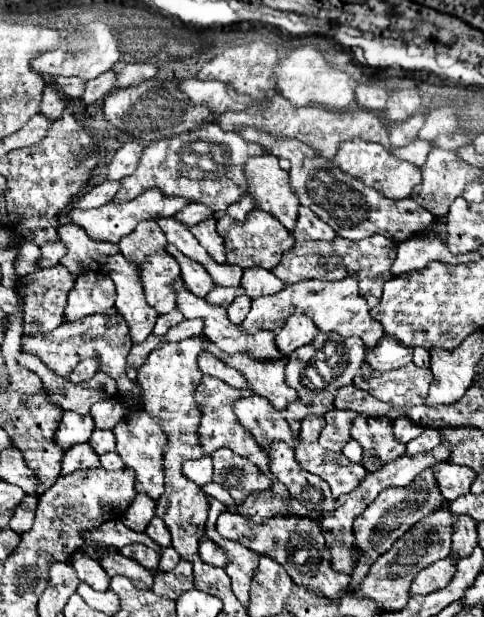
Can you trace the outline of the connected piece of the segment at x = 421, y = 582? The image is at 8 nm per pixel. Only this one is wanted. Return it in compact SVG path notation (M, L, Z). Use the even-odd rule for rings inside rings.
M439 560L427 568L423 568L417 578L411 582L409 586L409 596L425 596L425 594L431 594L433 590L445 586L445 582L449 582L449 578L453 578L453 570L455 566L449 566L449 562L445 560Z

